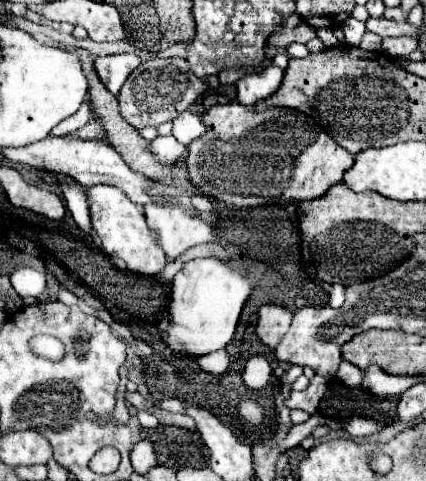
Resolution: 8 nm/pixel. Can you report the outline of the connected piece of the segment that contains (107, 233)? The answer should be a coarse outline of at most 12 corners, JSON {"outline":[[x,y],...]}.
{"outline":[[86,188],[92,228],[128,272],[166,266],[144,210],[120,188]]}

